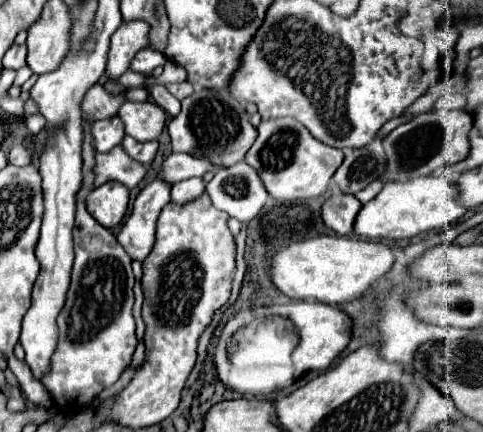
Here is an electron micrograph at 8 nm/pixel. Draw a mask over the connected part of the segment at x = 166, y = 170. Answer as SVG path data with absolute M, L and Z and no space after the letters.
M170 154L162 162L158 176L174 186L176 182L182 182L182 180L188 180L194 176L204 176L204 172L216 172L216 170L218 170L218 166L210 164L204 158L196 158L196 156L188 156L188 154Z

